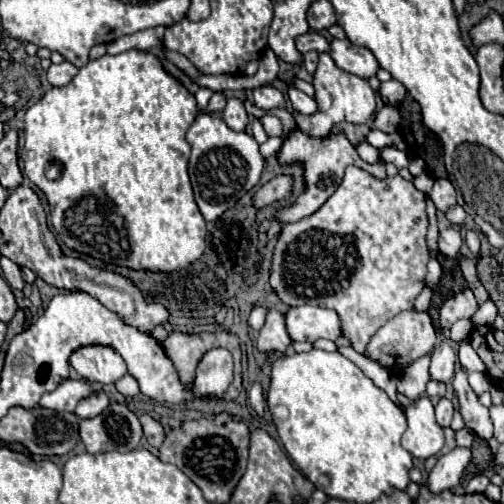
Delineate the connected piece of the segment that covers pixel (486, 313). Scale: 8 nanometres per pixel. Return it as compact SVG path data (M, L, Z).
M487 299L487 301L479 307L479 311L475 313L473 323L475 323L475 325L493 325L495 317L497 317L497 307L493 305L491 299Z

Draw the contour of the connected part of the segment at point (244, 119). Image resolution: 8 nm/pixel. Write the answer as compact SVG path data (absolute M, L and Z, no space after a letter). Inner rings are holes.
M229 99L227 107L223 109L223 119L229 125L229 129L233 129L233 131L245 131L247 125L249 125L249 117L247 117L247 111L243 107L243 101Z

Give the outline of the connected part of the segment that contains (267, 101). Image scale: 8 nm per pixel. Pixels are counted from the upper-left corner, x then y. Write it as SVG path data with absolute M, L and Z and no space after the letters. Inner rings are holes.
M263 85L253 89L253 103L261 109L275 109L275 107L285 107L285 97L279 89L271 85Z

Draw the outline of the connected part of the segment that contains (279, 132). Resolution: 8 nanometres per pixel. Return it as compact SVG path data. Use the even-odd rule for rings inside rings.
M265 115L261 119L261 123L263 123L263 127L265 127L269 137L283 137L283 125L275 115Z

